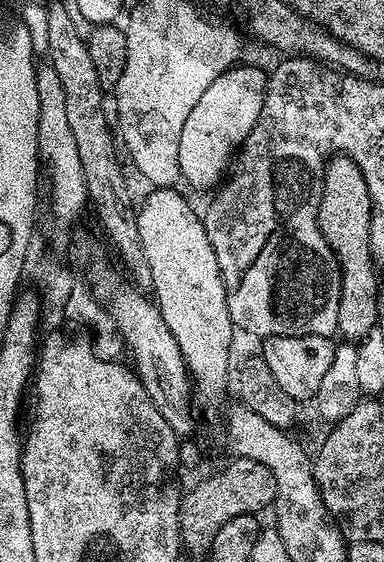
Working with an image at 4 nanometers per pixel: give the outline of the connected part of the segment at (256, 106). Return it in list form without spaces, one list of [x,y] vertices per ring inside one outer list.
[[[235,64],[216,76],[216,80],[204,88],[192,112],[188,112],[188,120],[184,120],[184,128],[180,131],[181,181],[194,190],[213,191],[223,181],[256,120],[260,120],[268,74],[258,66],[242,65]]]

